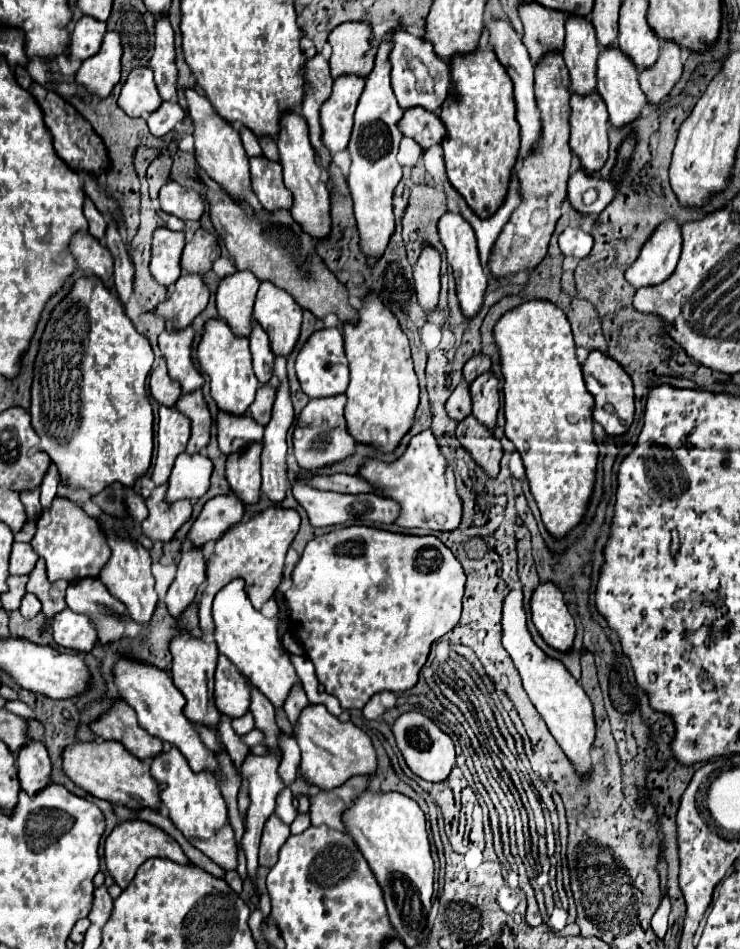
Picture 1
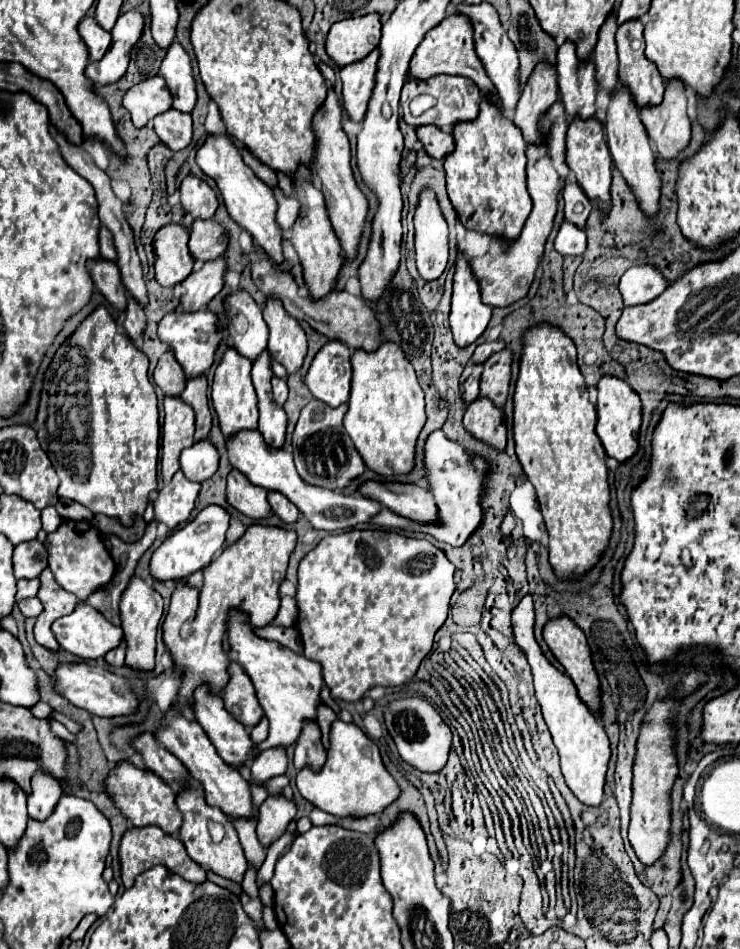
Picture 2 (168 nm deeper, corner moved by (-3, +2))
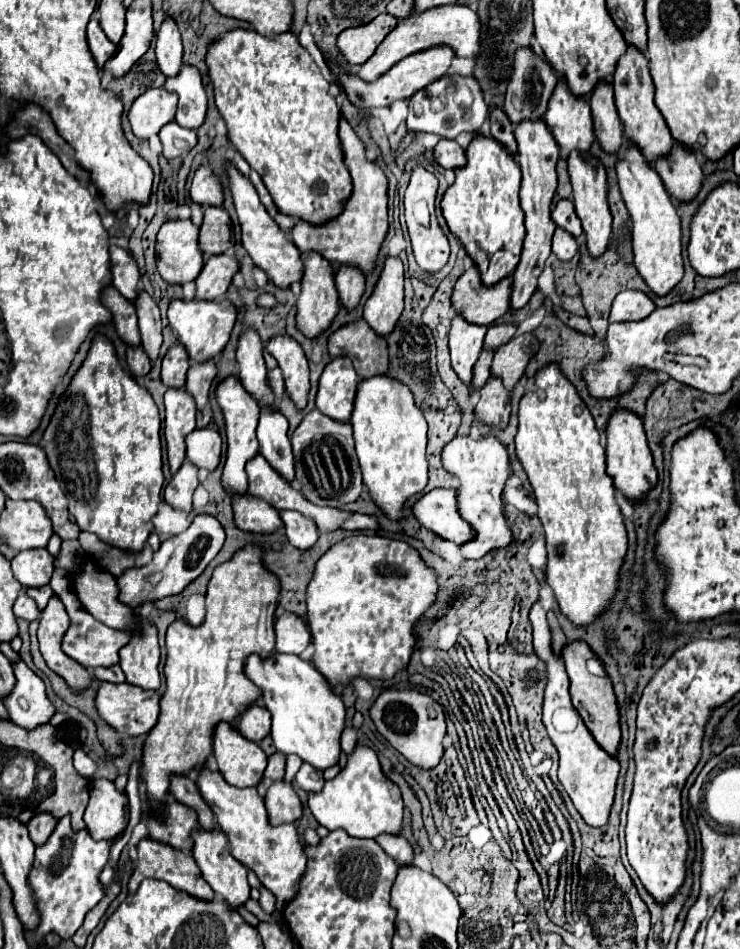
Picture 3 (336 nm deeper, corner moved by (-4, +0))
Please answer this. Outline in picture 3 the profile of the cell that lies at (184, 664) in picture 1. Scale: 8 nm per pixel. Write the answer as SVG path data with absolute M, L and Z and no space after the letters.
M222 722L214 732L214 756L218 772L228 784L238 788L256 788L268 764L268 756L254 742L248 742L236 728Z

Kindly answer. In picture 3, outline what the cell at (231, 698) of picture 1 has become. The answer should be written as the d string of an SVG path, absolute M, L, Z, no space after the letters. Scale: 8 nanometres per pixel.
M252 704L238 718L238 732L250 742L260 742L270 732L270 712L262 704Z

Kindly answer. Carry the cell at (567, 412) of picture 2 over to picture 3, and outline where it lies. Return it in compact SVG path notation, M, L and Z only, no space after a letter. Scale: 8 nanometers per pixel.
M550 364L540 370L534 378L536 390L524 394L520 400L520 424L516 434L516 454L528 474L528 480L534 488L538 502L538 518L544 526L546 550L548 550L548 568L546 582L554 590L560 612L574 626L588 626L600 614L606 612L606 606L612 602L618 590L618 576L622 562L628 552L626 526L622 524L620 506L614 498L614 484L606 472L606 454L600 444L600 434L594 426L590 410L580 400L578 392L558 366Z

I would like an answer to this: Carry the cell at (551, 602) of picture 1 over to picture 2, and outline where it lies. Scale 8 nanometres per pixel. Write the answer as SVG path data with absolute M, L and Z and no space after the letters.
M563 614L563 616L547 620L547 624L543 628L543 640L547 642L547 646L555 654L555 658L565 666L565 672L571 676L571 680L575 682L575 686L577 686L577 690L581 694L581 700L593 712L599 712L599 706L601 706L601 702L599 702L599 680L597 680L595 668L593 668L593 662L591 662L591 652L589 652L589 646L587 646L583 630L569 616Z

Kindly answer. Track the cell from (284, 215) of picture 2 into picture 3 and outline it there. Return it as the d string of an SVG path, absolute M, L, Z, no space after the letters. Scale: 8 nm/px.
M344 118L340 120L340 136L346 152L346 166L354 168L354 194L350 204L338 218L322 226L312 226L298 220L290 236L300 252L318 252L328 262L338 266L354 266L366 276L376 268L376 260L388 232L388 178L376 162L366 158L362 140L354 134Z

